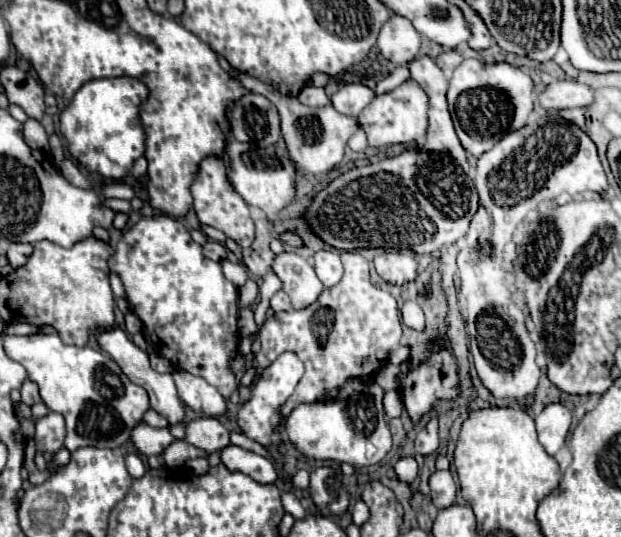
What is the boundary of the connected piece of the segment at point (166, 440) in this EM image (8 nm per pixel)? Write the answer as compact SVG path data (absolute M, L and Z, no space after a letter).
M141 422L135 430L133 430L133 446L145 454L145 456L153 456L163 452L171 442L175 442L175 438L171 436L169 428L151 428L149 424Z

